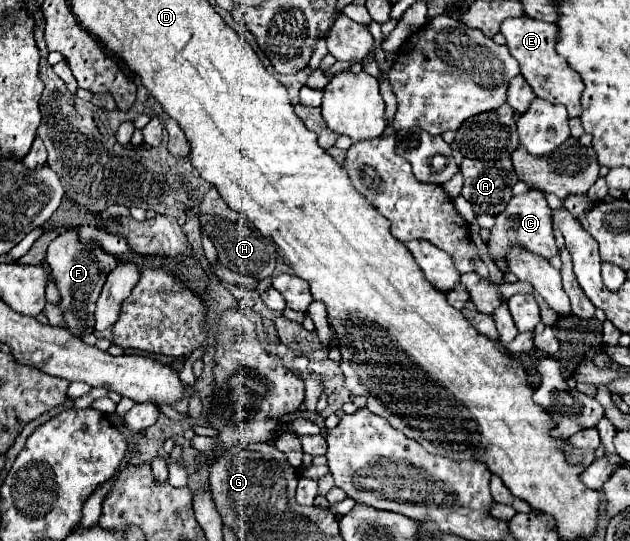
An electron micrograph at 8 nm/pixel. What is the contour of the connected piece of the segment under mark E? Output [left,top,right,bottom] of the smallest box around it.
[500,16,584,118]

